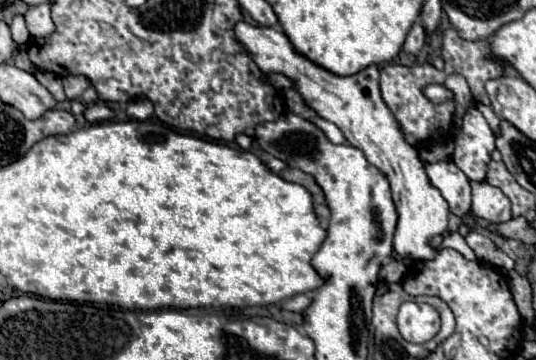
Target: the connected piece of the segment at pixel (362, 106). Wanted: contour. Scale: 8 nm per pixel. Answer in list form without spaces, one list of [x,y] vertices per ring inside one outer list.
[[[245,21],[235,25],[237,39],[245,45],[253,61],[261,67],[263,73],[283,73],[293,83],[295,89],[303,95],[305,103],[323,119],[335,123],[345,139],[361,149],[371,165],[375,165],[389,181],[393,203],[397,207],[397,227],[393,237],[393,249],[399,257],[407,257],[411,261],[429,261],[437,257],[437,249],[431,245],[435,235],[443,235],[447,231],[449,205],[443,199],[441,191],[431,185],[425,163],[419,157],[417,147],[409,145],[399,121],[385,105],[379,93],[379,69],[377,65],[369,65],[355,75],[333,75],[321,65],[309,61],[305,55],[297,53],[283,31],[275,27],[253,27]]]

